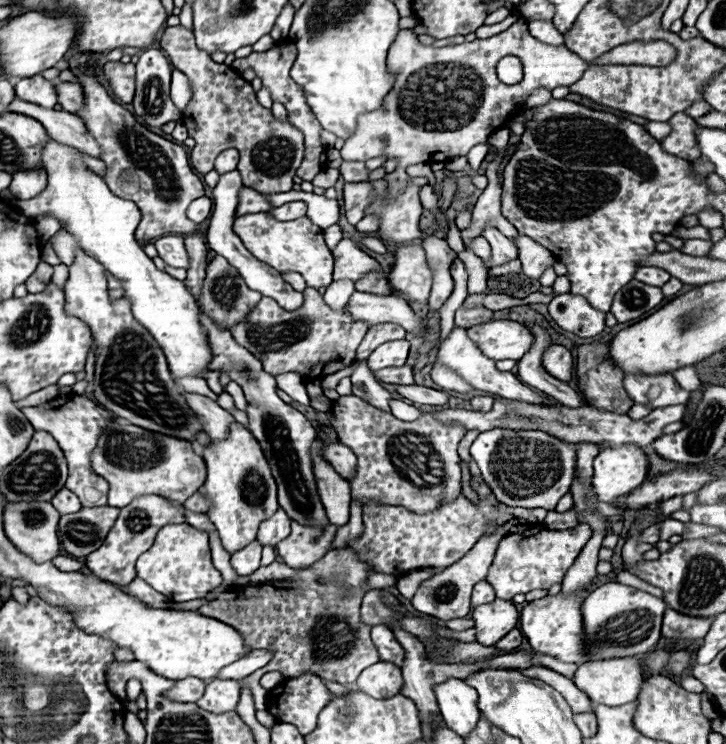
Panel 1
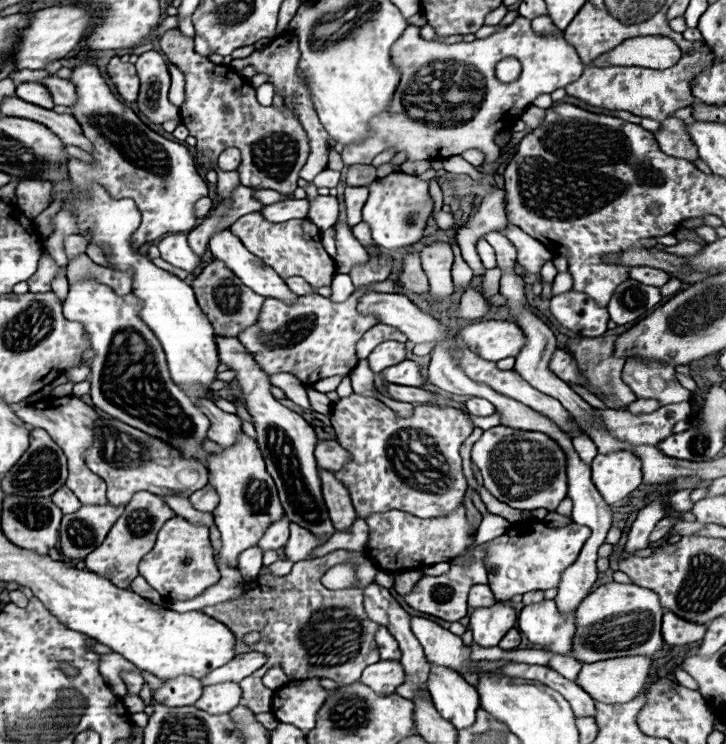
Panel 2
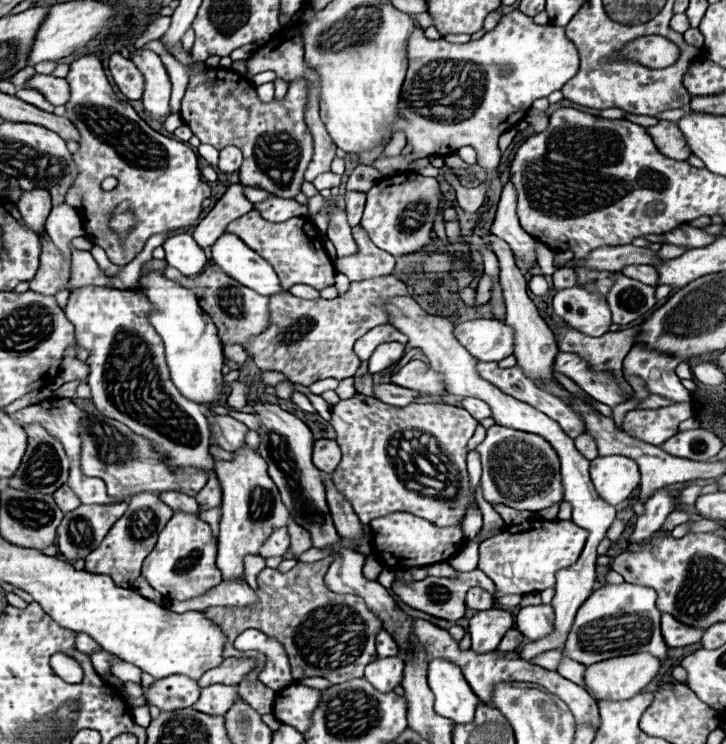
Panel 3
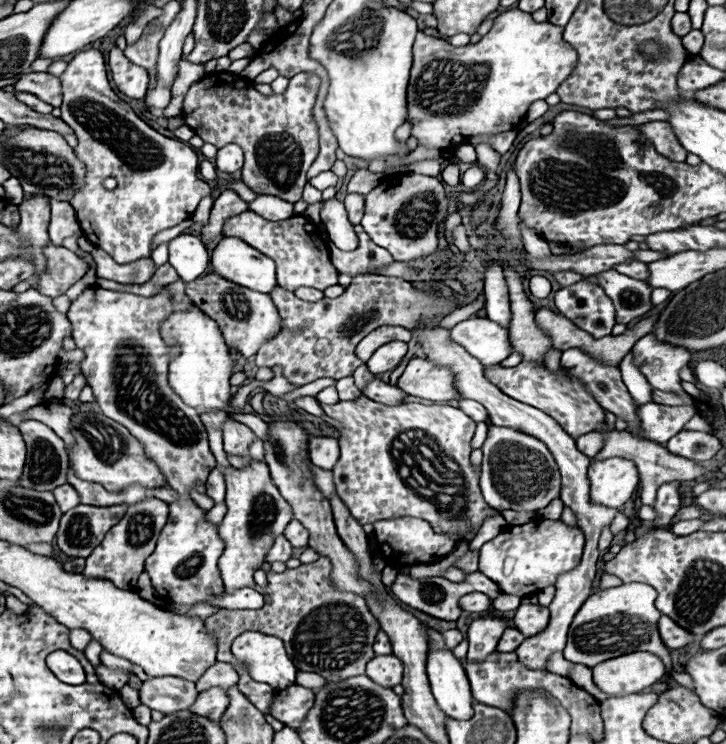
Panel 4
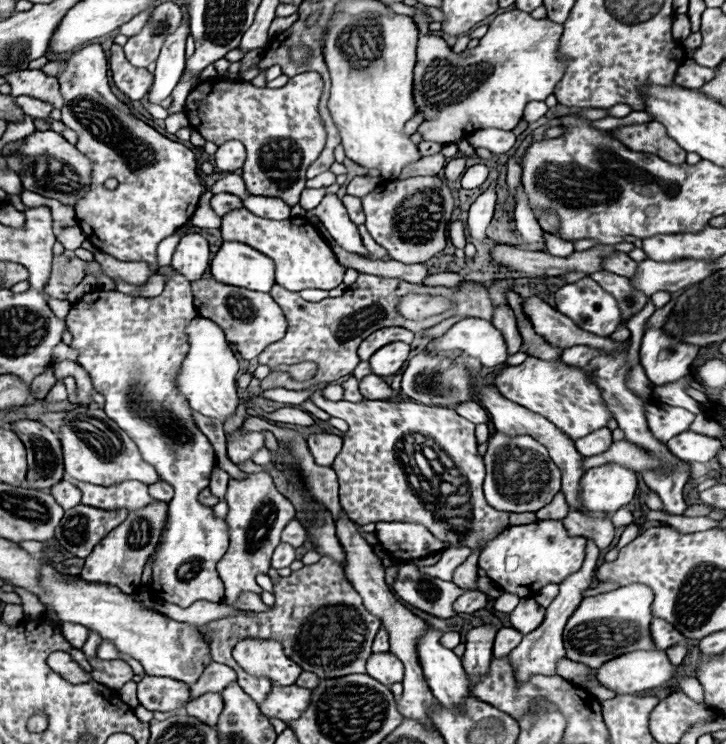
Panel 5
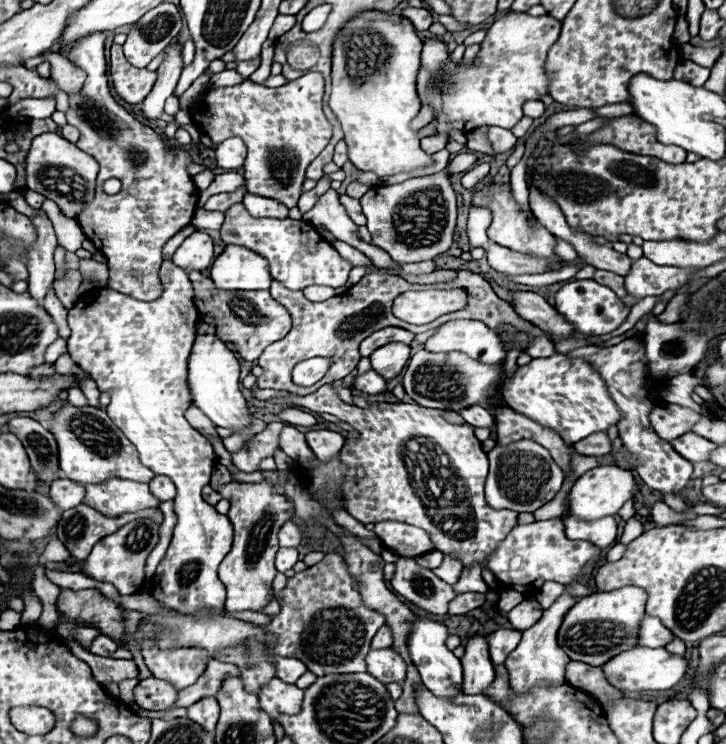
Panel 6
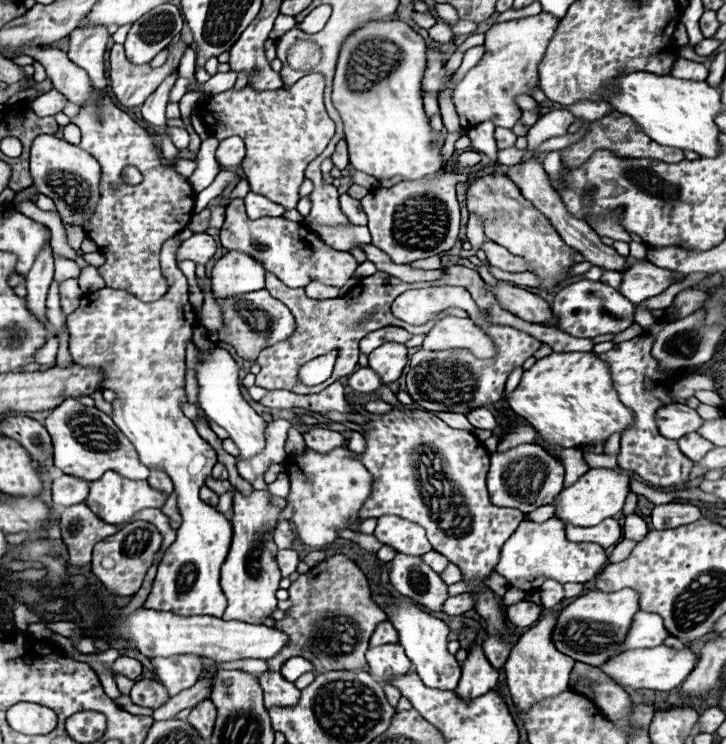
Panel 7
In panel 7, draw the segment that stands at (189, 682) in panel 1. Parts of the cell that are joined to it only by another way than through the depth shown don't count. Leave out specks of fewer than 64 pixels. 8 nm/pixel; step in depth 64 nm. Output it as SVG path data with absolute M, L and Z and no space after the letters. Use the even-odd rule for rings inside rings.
M138 680L130 690L130 698L138 706L154 710L154 708L160 708L162 704L166 704L170 696L158 680Z

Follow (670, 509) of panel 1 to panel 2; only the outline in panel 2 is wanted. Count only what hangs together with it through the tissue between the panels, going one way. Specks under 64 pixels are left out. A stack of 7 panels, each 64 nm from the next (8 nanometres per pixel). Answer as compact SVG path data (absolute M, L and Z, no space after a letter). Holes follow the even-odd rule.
M685 489L674 493L668 500L667 506L676 512L685 512L691 510L693 502L690 500L690 494L693 489Z

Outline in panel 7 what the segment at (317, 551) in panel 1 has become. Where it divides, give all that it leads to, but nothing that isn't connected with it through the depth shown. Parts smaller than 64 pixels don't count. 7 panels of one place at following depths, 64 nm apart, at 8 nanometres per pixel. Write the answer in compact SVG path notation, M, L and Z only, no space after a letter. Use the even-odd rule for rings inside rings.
M280 520L272 532L272 540L278 548L290 548L294 542L294 532L290 530L288 520Z

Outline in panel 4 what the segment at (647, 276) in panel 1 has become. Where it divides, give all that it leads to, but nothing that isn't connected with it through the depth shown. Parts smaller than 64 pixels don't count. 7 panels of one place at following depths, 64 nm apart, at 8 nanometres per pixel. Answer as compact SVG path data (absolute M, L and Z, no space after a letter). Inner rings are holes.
M626 260L626 262L620 262L614 266L616 272L624 274L624 276L630 276L630 278L636 278L636 280L646 280L648 278L648 268L646 264L638 262L638 260Z

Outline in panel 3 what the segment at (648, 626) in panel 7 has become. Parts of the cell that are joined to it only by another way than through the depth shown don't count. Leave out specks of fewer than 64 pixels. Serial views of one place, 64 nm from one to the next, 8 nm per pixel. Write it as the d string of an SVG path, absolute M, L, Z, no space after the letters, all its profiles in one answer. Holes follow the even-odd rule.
M662 614L662 636L668 648L682 648L700 642L702 632L696 632L696 628L684 628L684 624L672 620L672 616Z

